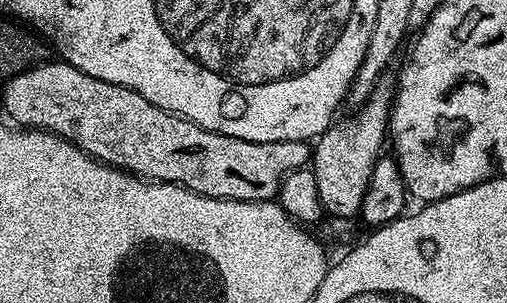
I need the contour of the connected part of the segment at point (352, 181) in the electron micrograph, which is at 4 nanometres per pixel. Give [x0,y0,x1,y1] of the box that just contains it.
[309,84,392,218]

